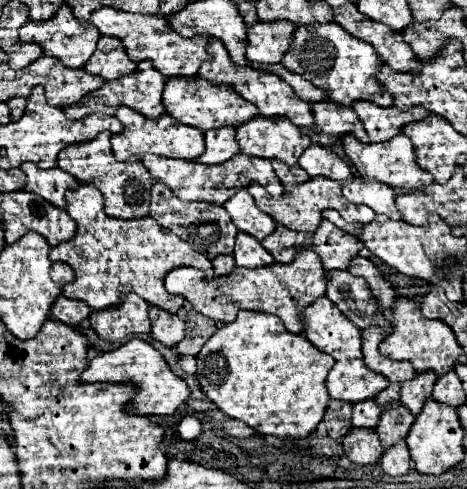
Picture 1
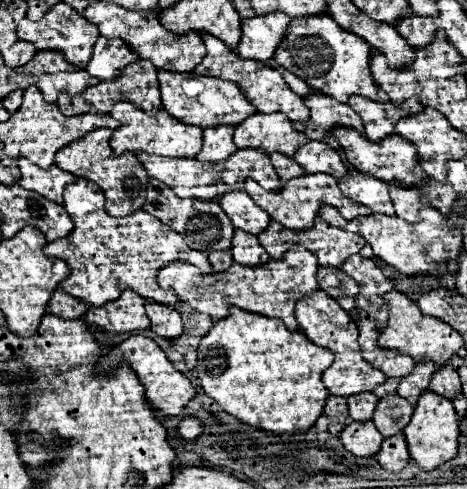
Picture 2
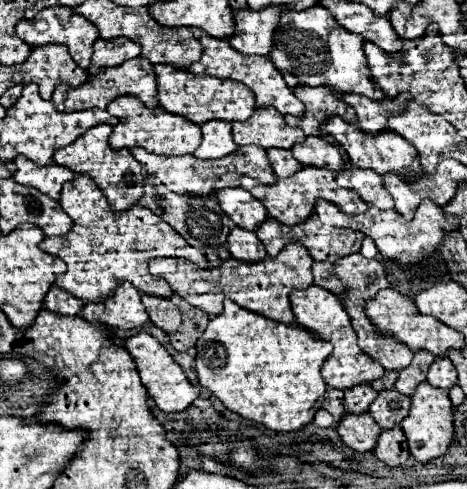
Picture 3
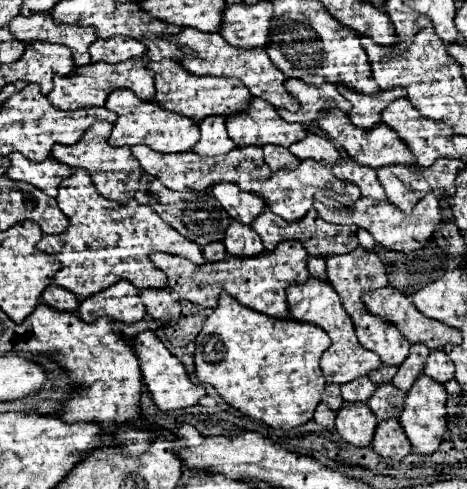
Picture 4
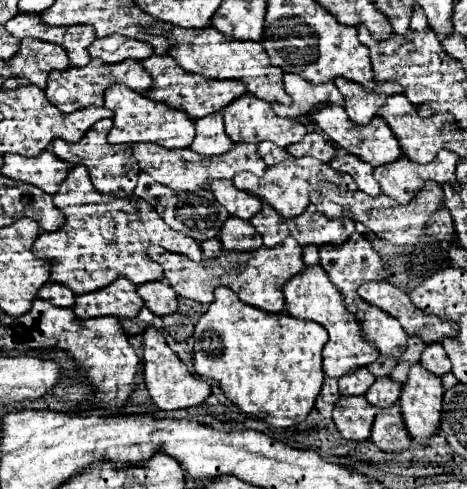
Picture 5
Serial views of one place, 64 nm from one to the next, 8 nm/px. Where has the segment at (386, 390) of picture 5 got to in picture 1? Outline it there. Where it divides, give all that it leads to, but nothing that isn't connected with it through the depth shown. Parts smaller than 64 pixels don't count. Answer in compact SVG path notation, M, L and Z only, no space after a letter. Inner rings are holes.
M402 402L388 404L388 408L382 410L378 426L376 426L376 434L380 436L382 446L388 448L396 444L398 440L406 438L412 422L414 422L414 416L404 408Z

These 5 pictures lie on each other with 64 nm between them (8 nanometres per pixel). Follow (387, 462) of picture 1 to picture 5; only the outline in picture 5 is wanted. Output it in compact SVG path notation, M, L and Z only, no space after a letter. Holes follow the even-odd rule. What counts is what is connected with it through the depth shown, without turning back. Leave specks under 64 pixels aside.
M392 404L392 408L380 408L376 420L372 424L372 442L384 452L402 452L412 444L408 430L404 428L400 404Z

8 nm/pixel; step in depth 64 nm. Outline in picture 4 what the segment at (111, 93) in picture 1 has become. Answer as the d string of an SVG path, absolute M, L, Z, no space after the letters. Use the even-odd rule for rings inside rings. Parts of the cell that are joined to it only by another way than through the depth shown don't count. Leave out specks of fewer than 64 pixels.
M132 58L132 60L120 62L120 64L106 64L106 62L88 64L84 68L78 68L76 76L56 76L54 88L48 94L48 100L60 110L78 110L78 108L88 108L88 106L104 106L108 94L116 88L130 88L138 98L152 100L154 98L152 70L146 68L146 62L142 58Z

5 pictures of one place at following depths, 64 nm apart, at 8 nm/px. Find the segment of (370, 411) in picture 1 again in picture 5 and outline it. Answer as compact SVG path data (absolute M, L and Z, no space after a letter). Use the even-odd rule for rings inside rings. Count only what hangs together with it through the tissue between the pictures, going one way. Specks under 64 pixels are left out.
M358 368L348 372L348 376L342 376L338 382L340 382L340 394L356 396L368 390L368 386L374 382L374 376L368 372L368 368Z

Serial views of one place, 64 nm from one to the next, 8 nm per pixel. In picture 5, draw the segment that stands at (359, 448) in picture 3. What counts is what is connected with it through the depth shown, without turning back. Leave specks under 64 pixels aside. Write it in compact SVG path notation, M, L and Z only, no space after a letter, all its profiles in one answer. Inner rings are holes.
M340 396L340 400L334 404L332 418L344 438L366 440L370 438L376 410L378 408L372 408L364 396Z

